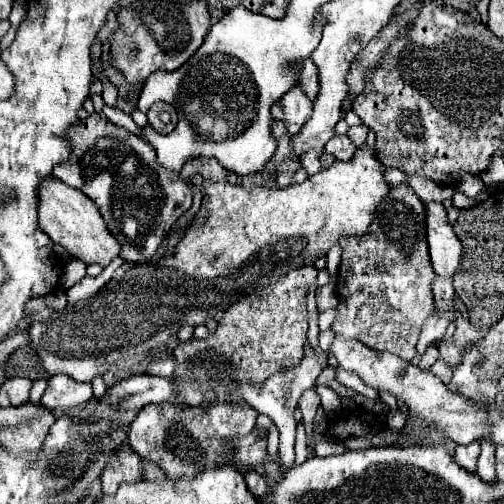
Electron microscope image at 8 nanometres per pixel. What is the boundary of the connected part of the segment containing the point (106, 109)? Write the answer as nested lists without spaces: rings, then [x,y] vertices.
[[[106,104],[103,107],[103,113],[111,122],[115,123],[118,126],[126,128],[128,131],[142,138],[142,129],[135,124],[130,115],[125,114],[124,112],[115,109],[114,107],[110,107]]]

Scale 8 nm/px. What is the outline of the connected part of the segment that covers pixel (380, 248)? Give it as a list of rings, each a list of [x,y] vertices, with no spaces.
[[[392,186],[388,200],[382,200],[376,218],[372,220],[368,232],[360,238],[342,238],[342,262],[338,268],[338,308],[332,322],[336,336],[348,340],[360,340],[372,350],[390,352],[410,362],[416,356],[416,342],[422,330],[422,324],[430,314],[434,314],[432,298],[432,280],[434,270],[430,264],[428,244],[426,244],[426,210],[416,192],[410,186]]]

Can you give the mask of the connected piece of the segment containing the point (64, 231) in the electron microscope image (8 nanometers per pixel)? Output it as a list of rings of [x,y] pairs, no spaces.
[[[48,178],[40,184],[38,218],[40,218],[42,230],[52,238],[52,242],[66,248],[70,256],[82,260],[84,264],[108,266],[122,250],[120,242],[106,228],[96,204],[86,194],[82,194],[78,188],[66,186],[64,182],[56,178]]]

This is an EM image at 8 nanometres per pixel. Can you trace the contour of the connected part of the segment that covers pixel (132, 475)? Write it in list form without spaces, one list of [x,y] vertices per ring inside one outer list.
[[[122,446],[112,464],[100,476],[102,492],[114,494],[122,482],[138,482],[142,478],[142,458],[128,446]]]

